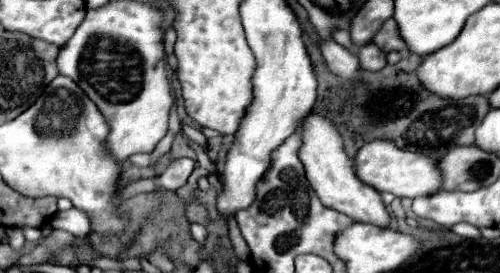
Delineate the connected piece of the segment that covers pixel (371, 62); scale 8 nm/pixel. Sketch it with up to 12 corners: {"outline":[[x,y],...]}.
{"outline":[[376,43],[360,47],[360,67],[380,71],[386,53]]}

